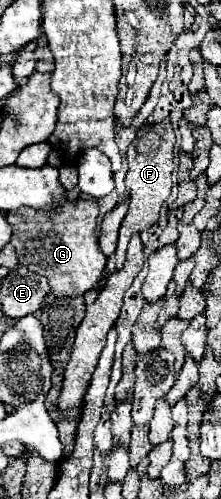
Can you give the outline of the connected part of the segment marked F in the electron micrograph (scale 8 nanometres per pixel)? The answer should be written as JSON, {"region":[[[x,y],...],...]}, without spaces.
{"region":[[[169,122],[163,124],[145,124],[133,144],[127,150],[127,160],[129,160],[129,170],[125,184],[131,192],[129,198],[129,212],[121,224],[119,230],[119,244],[115,250],[117,258],[117,270],[123,268],[125,262],[125,252],[127,244],[133,234],[141,234],[143,230],[149,230],[157,220],[159,220],[159,210],[163,202],[171,194],[171,174],[173,174],[173,144],[175,144],[175,132]]]}

